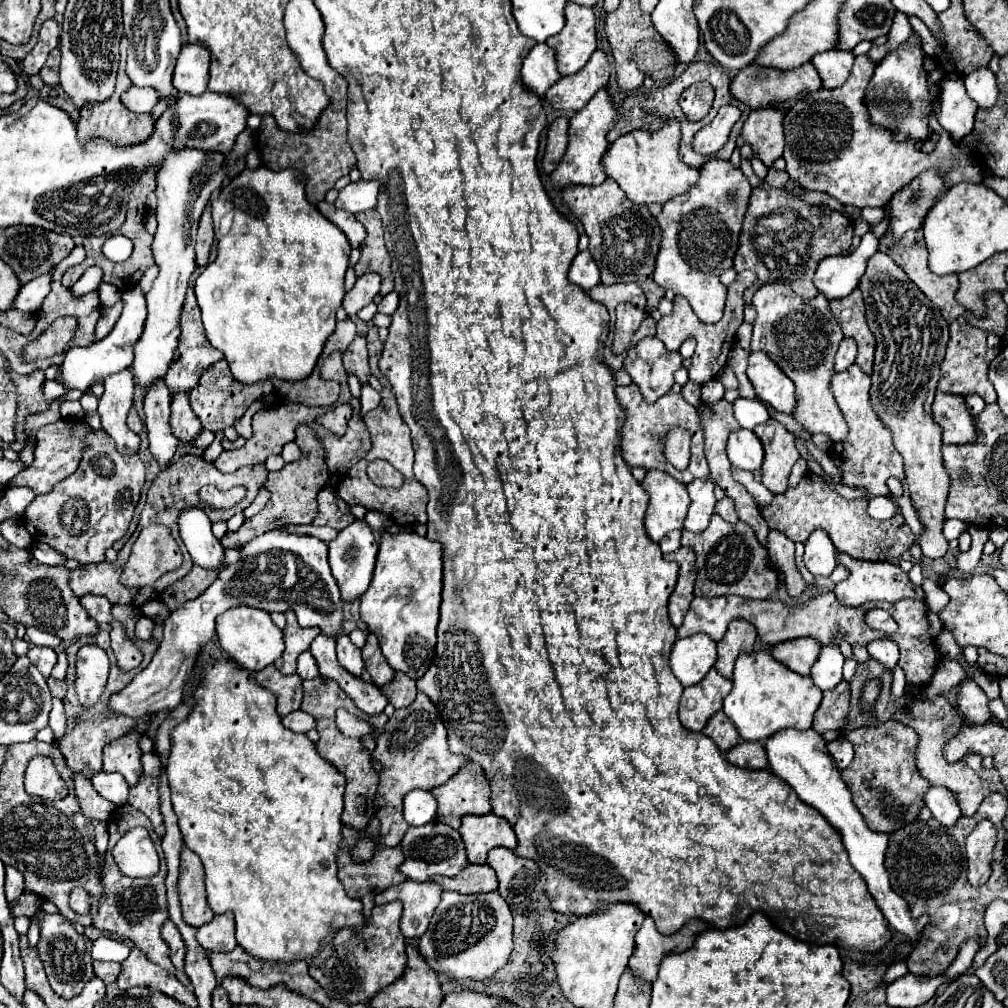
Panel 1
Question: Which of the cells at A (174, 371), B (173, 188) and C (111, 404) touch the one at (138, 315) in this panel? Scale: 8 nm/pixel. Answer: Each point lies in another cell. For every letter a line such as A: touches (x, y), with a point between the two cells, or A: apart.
A: apart
B: touches (141, 332)
C: touches (116, 371)

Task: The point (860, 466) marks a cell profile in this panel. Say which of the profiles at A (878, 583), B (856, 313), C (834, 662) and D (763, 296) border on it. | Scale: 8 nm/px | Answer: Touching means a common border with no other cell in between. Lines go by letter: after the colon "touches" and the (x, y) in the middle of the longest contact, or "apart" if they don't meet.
A: apart
B: touches (862, 369)
C: apart
D: touches (839, 410)

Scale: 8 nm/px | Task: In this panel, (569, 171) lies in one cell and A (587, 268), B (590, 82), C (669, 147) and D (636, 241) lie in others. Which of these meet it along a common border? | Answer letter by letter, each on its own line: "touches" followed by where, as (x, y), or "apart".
A: apart
B: touches (591, 99)
C: touches (601, 161)
D: touches (585, 185)

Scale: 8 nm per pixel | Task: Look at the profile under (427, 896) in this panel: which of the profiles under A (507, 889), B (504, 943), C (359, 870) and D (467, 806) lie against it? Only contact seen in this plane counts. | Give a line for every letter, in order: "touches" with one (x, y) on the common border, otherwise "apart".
A: apart
B: touches (432, 915)
C: touches (385, 889)
D: apart

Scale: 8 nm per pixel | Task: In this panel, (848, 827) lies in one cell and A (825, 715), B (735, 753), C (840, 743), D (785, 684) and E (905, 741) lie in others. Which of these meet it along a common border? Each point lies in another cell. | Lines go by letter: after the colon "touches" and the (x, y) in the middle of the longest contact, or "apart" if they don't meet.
A: touches (816, 730)
B: touches (766, 754)
C: touches (832, 758)
D: touches (785, 728)
E: touches (857, 808)

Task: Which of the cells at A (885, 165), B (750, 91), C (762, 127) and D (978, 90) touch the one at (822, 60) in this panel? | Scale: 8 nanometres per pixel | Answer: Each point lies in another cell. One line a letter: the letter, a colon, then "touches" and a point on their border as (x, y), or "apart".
A: touches (845, 80)
B: touches (817, 73)
C: apart
D: apart

